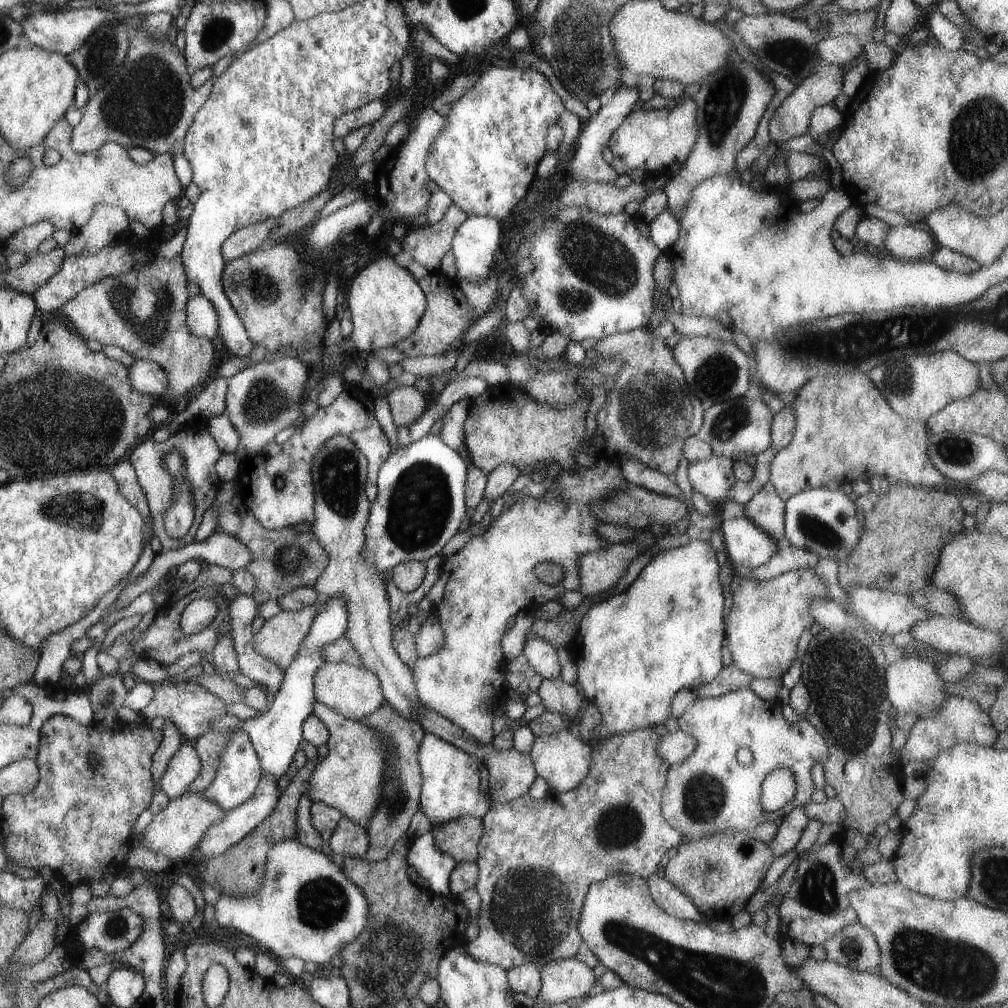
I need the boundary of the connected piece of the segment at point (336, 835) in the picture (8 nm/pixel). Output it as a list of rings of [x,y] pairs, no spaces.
[[[343,816],[328,839],[328,846],[336,854],[364,858],[369,847],[367,827],[362,824],[357,825]]]

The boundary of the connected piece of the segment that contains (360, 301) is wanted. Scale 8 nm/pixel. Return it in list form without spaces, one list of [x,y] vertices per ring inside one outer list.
[[[378,258],[356,275],[348,293],[348,316],[351,317],[353,330],[336,346],[323,348],[322,368],[330,366],[332,360],[345,350],[356,348],[361,355],[373,354],[380,348],[388,348],[410,336],[426,310],[427,300],[410,272],[395,263],[394,258]]]

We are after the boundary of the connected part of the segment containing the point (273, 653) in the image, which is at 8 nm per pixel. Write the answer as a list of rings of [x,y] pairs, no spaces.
[[[319,595],[313,605],[299,611],[282,610],[267,620],[253,636],[252,644],[256,652],[269,658],[284,673],[326,600],[326,595]]]

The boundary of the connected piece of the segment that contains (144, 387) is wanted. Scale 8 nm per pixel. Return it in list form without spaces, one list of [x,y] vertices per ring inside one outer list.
[[[151,360],[136,361],[129,369],[129,384],[142,394],[160,399],[168,388],[167,372]]]

